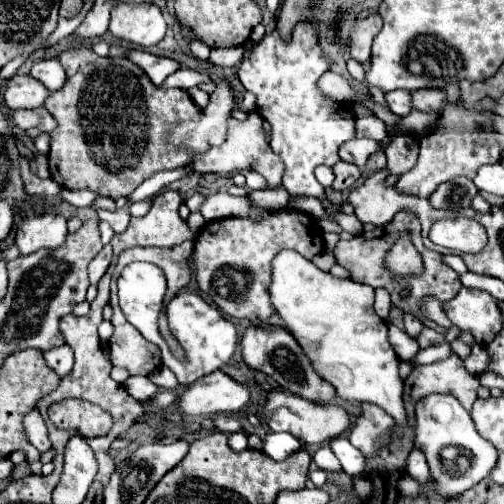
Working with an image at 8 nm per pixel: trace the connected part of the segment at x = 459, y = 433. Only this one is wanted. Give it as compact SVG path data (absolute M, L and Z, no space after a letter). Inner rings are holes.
M430 394L422 398L416 404L416 426L414 428L416 428L414 448L424 452L428 468L430 468L430 476L434 480L434 490L438 496L442 496L442 500L452 500L460 496L462 492L466 492L468 488L476 486L480 480L484 480L492 472L492 468L498 462L496 448L476 432L468 410L452 394ZM450 444L466 448L474 456L474 462L470 462L470 472L466 472L466 476L446 476L446 472L442 472L442 464L438 456L440 456L440 450Z

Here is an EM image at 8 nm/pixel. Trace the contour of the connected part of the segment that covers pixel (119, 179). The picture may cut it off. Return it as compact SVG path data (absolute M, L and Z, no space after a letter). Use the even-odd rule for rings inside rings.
M90 46L68 48L58 58L66 70L66 84L46 98L44 108L58 122L56 130L50 132L52 140L48 162L52 178L61 187L70 190L88 188L108 198L130 196L152 174L184 168L192 160L192 154L186 146L172 146L166 142L166 128L172 128L180 122L198 120L202 114L186 90L158 88L136 64L126 62L126 58L102 58Z

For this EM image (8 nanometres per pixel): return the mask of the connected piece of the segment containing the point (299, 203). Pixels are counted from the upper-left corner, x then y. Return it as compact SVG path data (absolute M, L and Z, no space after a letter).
M306 196L304 198L290 198L288 206L296 208L296 210L304 210L304 212L308 212L310 216L314 216L318 220L324 218L324 216L330 216L330 214L326 214L326 210L322 208L318 198L306 198Z

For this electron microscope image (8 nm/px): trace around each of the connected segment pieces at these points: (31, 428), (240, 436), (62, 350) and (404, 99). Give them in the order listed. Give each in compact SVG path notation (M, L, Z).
M32 410L30 414L26 414L24 428L26 428L26 436L28 436L30 444L32 444L34 448L38 448L40 454L44 454L44 452L50 448L50 438L48 438L46 424L44 424L42 416Z
M234 432L228 436L228 444L234 450L244 450L244 448L248 448L248 436L244 432Z
M60 346L60 348L52 348L48 352L44 352L44 358L48 362L48 366L58 374L58 376L66 376L71 372L74 365L74 352L70 346Z
M392 90L386 94L386 102L388 108L396 114L396 116L406 116L412 110L412 102L410 102L410 92L408 90Z

